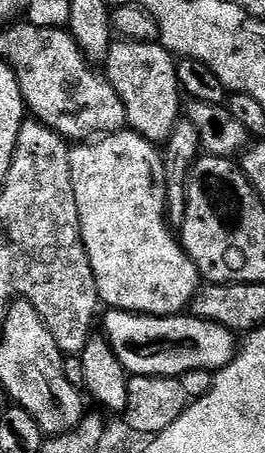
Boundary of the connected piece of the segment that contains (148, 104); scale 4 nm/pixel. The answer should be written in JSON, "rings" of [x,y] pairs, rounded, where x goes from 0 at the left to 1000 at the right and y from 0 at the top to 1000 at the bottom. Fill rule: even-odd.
{"rings":[[[438,88],[396,137],[404,181],[472,227],[483,278],[574,316],[623,316],[683,263],[698,214],[668,174],[668,126],[608,95]]]}

